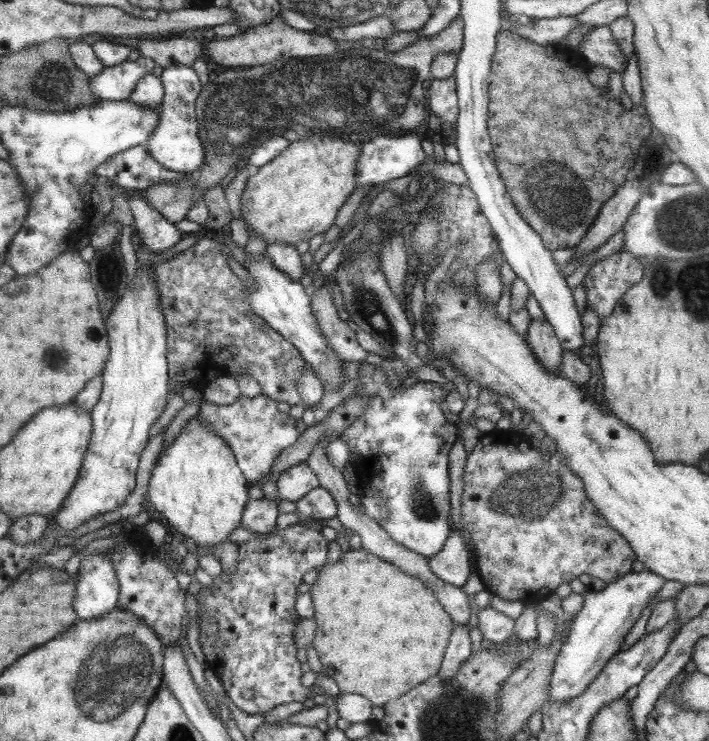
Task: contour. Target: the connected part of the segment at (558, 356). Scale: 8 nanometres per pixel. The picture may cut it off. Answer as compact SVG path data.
M531 318L527 328L526 342L539 364L547 372L551 374L560 372L564 351L547 321Z

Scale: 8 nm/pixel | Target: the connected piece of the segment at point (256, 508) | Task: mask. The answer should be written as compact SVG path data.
M251 499L242 516L241 528L265 534L275 529L277 518L277 500Z

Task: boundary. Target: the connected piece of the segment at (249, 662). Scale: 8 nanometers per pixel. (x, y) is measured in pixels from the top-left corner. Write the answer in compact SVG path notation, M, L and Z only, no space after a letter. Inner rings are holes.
M295 523L289 525L285 529L279 529L277 533L264 537L263 539L253 539L251 541L246 541L243 545L238 546L238 558L237 567L235 569L235 575L229 577L225 573L221 572L219 577L213 577L213 583L209 587L201 586L198 593L197 605L201 605L201 623L198 624L199 637L198 642L202 653L204 654L204 662L207 668L211 669L215 676L220 680L223 690L227 696L232 700L233 704L241 710L241 712L246 712L247 714L264 714L264 712L269 712L272 708L275 708L278 704L287 704L287 702L305 702L307 696L307 688L303 688L299 684L299 678L301 678L301 670L299 670L299 660L297 659L298 651L293 644L292 632L295 623L301 619L296 615L294 610L295 595L297 586L302 583L301 577L305 572L309 570L315 570L315 568L320 568L325 564L327 560L327 539L323 538L319 531L313 530L313 527L306 527L303 524ZM243 690L251 690L251 698L243 698Z

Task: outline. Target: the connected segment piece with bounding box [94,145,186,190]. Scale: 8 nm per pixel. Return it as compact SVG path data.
M139 145L137 147L128 148L126 151L119 152L117 155L111 156L105 162L102 162L94 171L95 176L105 178L109 184L121 186L129 190L145 190L152 184L175 182L183 179L186 173L171 172L155 162L154 157L146 151L146 147Z

